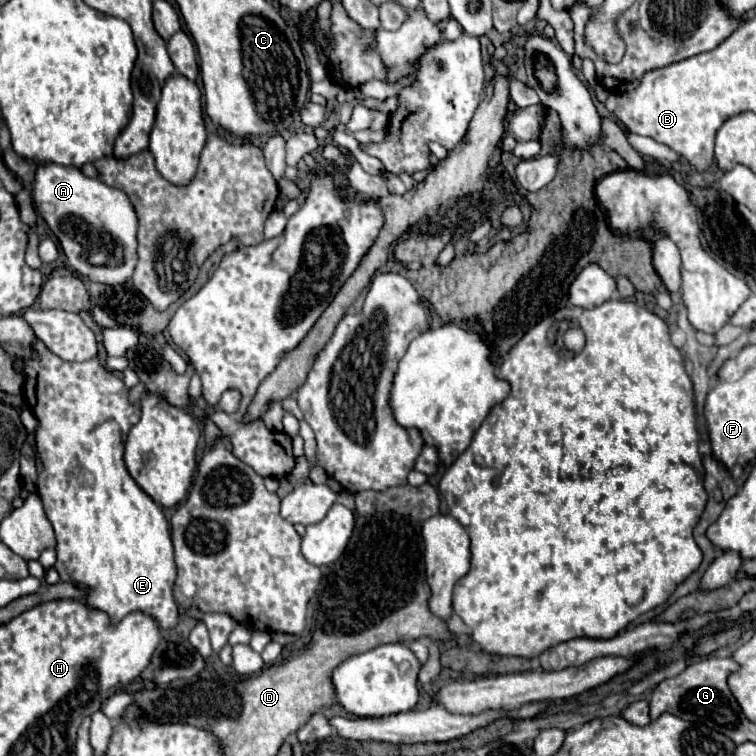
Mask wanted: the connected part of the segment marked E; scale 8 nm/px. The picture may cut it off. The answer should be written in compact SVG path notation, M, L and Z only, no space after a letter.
M38 338L30 344L30 350L32 350L30 358L14 358L14 368L16 368L16 372L20 372L24 376L24 390L22 390L22 394L24 394L26 402L32 404L32 412L34 412L34 416L38 420L36 452L38 452L38 456L42 460L42 472L38 474L38 494L40 494L40 498L44 502L48 520L52 522L54 532L56 532L56 540L58 540L54 568L58 570L58 574L60 574L60 578L64 582L70 580L70 582L76 582L76 584L82 584L82 586L90 586L92 594L88 594L86 604L90 608L98 608L98 610L108 612L114 622L122 620L130 612L142 610L142 612L154 616L164 630L172 630L178 624L178 620L180 620L180 610L178 610L178 606L174 602L174 596L172 596L172 586L174 586L174 580L176 580L176 564L174 564L174 548L172 548L172 542L170 542L170 528L168 528L168 522L166 522L166 516L164 516L162 508L134 482L134 478L130 476L130 472L126 470L126 464L124 464L126 434L140 420L140 412L132 412L130 410L130 402L128 402L130 390L124 386L124 382L118 376L112 376L112 372L108 372L102 366L100 356L94 356L94 358L90 358L86 362L66 362L60 356L54 356L46 348L46 344L42 344Z

